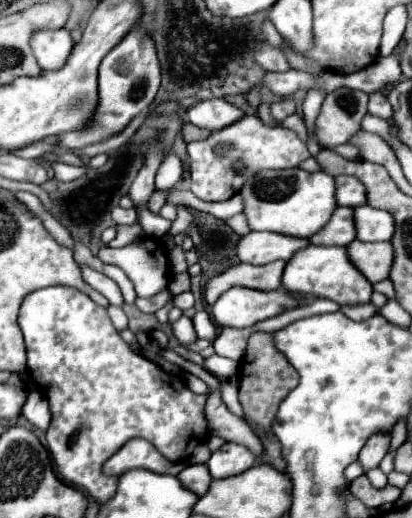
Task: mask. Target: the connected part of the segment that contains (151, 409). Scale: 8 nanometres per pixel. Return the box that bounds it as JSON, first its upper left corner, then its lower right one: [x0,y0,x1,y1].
[19,286,209,502]

